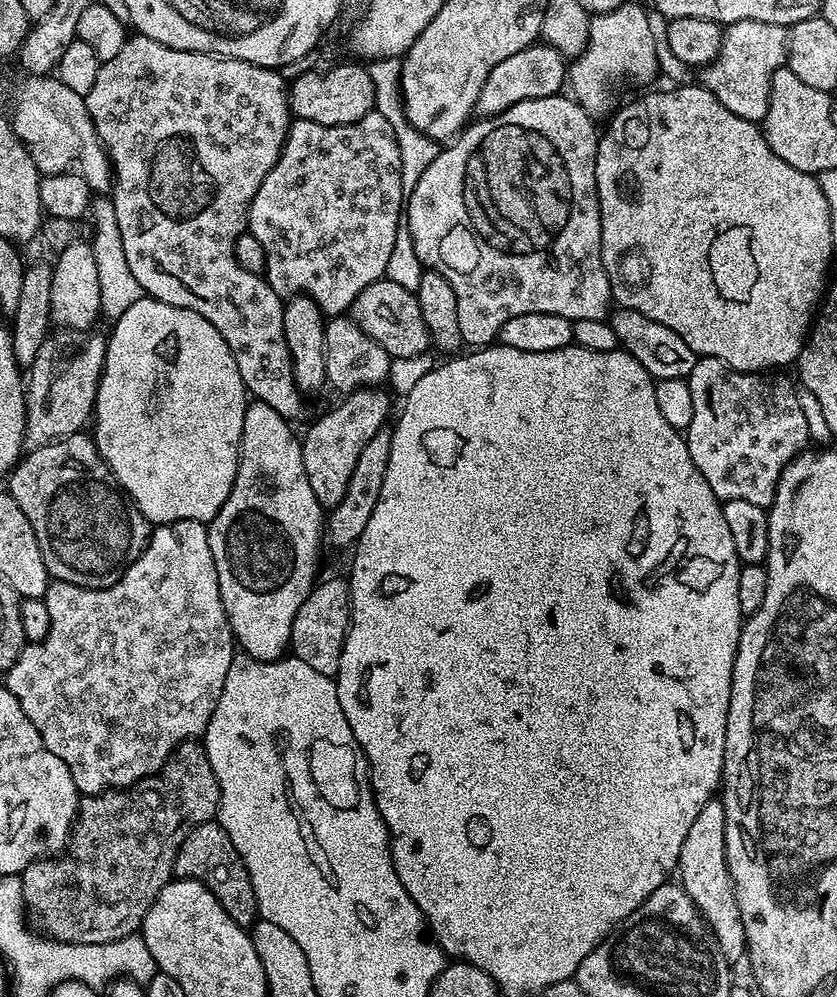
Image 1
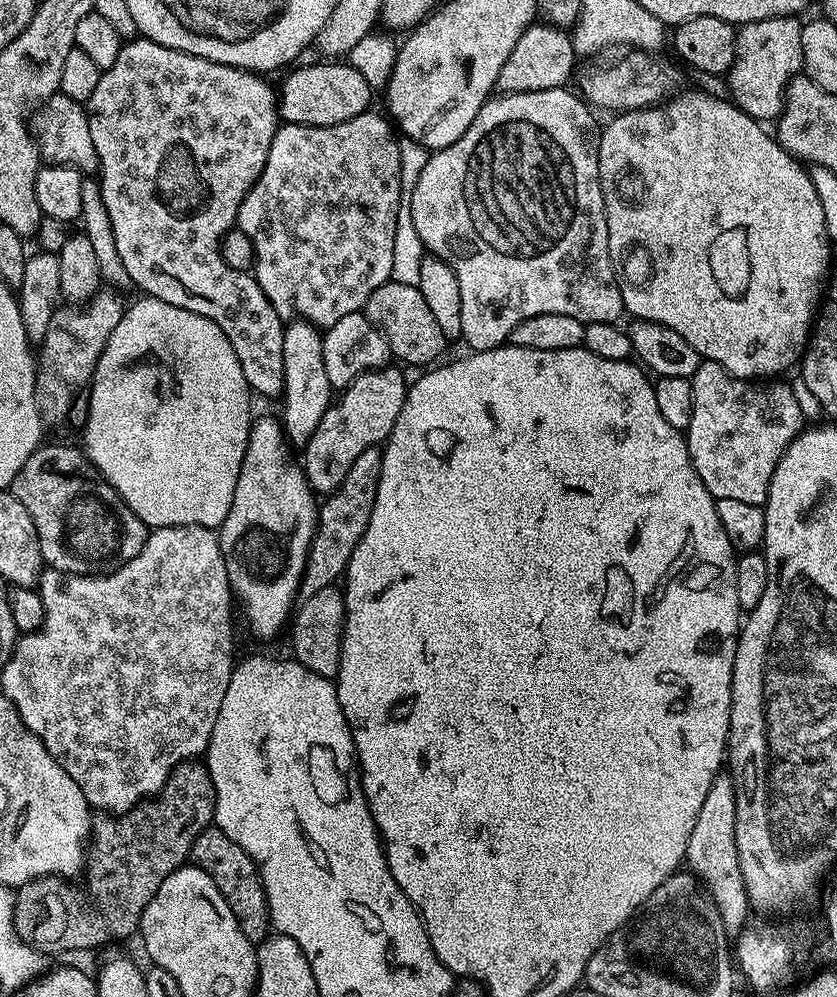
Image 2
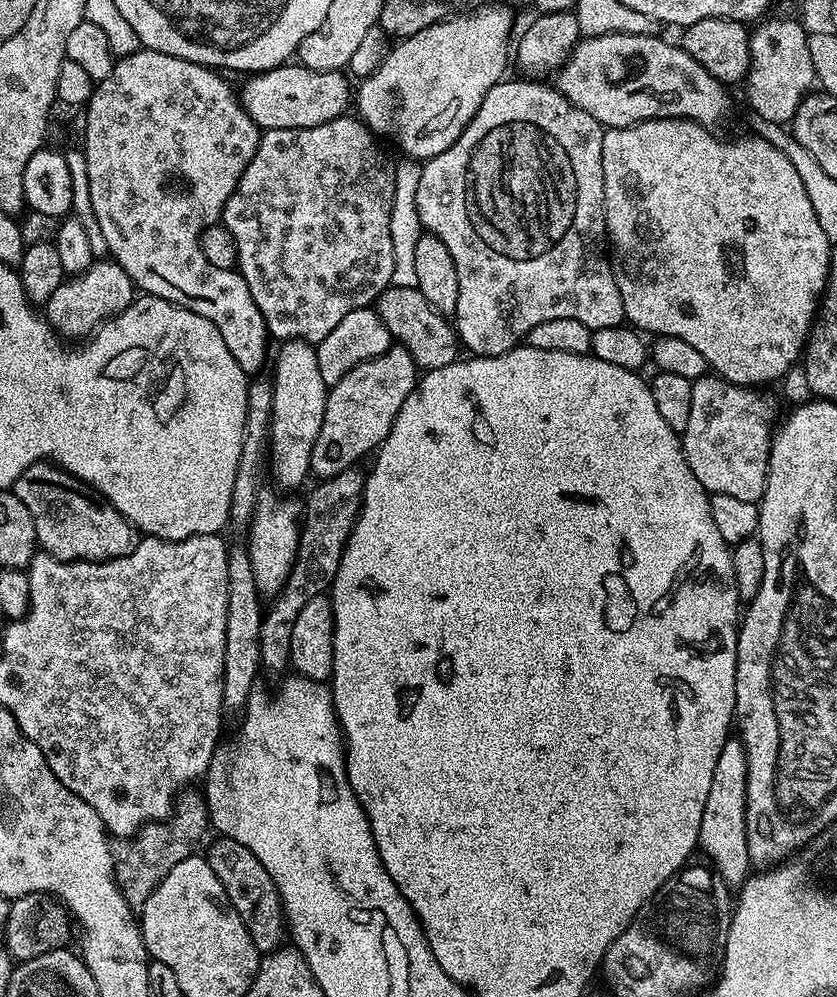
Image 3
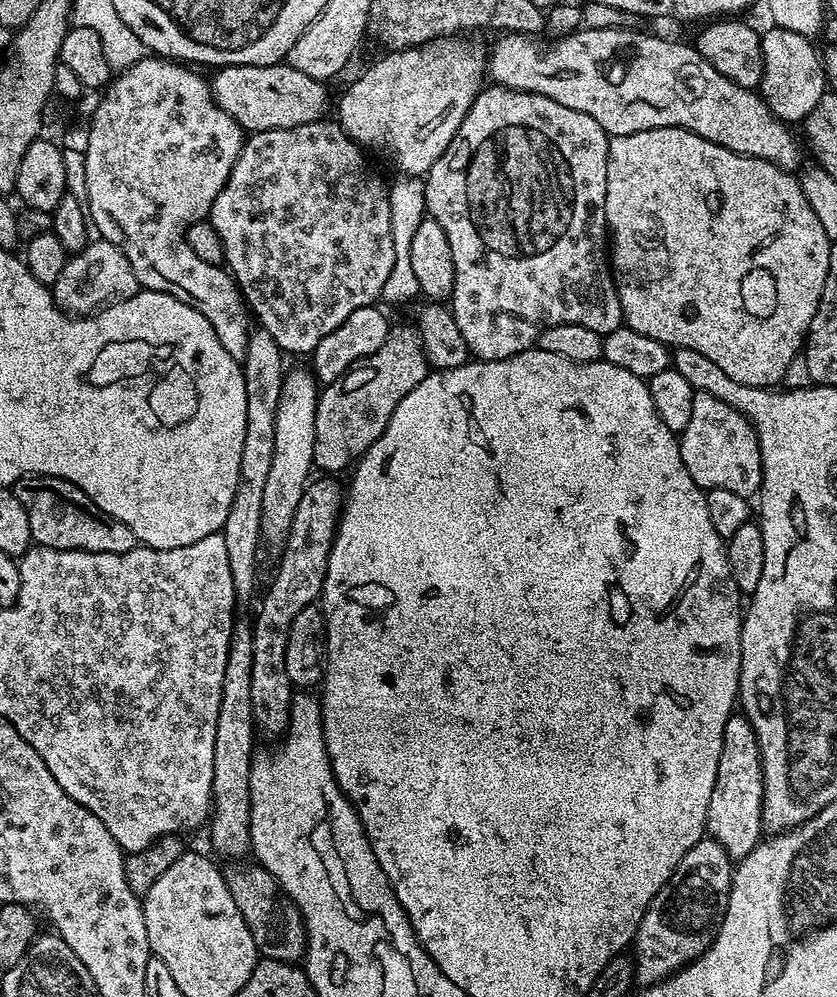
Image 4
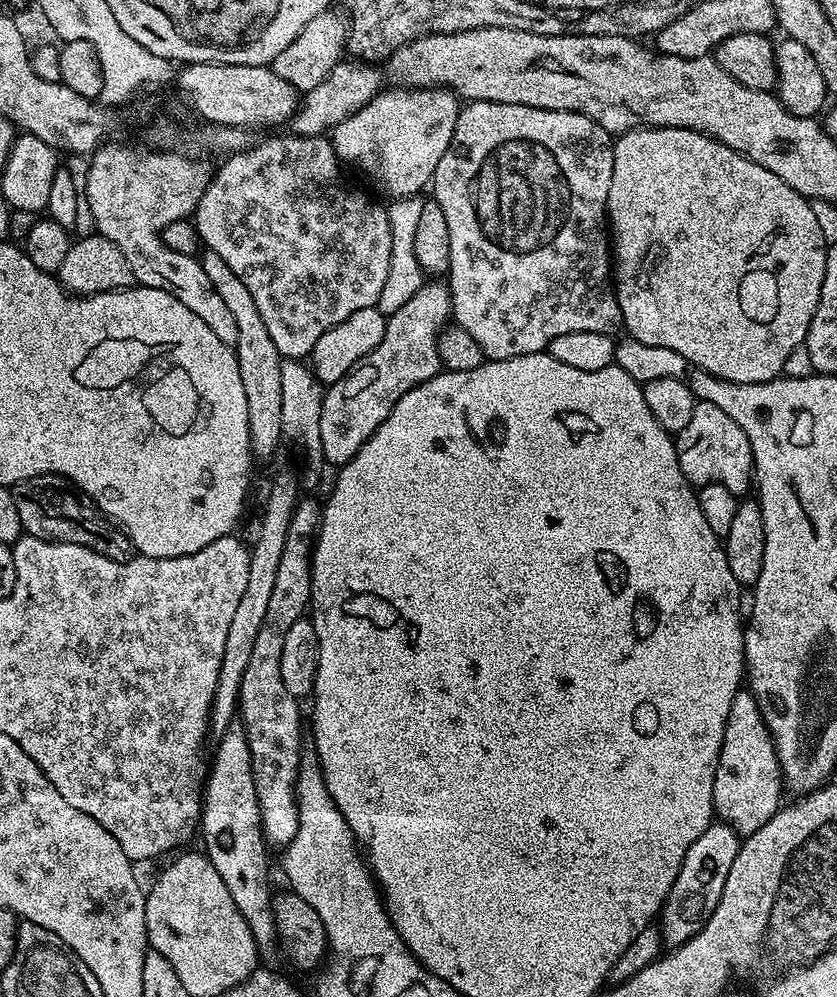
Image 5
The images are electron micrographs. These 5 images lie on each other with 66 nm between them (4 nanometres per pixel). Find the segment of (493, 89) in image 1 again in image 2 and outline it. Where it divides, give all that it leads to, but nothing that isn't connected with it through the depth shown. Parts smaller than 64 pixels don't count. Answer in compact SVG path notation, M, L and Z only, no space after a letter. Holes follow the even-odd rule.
M543 22L533 23L523 32L514 50L510 52L510 58L499 71L499 77L496 79L497 89L507 94L563 87L571 74L573 77L576 68L574 55L576 55L576 49L572 44L571 35L565 29Z

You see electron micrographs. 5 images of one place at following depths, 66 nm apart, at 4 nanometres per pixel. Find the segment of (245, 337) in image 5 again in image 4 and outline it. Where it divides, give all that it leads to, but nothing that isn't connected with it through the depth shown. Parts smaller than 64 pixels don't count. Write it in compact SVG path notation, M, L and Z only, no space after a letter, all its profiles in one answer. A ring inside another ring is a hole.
M263 326L249 331L246 342L246 354L242 361L244 381L246 382L246 442L242 442L242 466L238 466L238 490L234 490L234 502L230 502L230 514L222 535L226 542L226 554L230 557L230 574L234 578L234 590L237 601L244 602L252 596L256 586L256 551L261 551L260 527L262 526L262 493L266 490L266 477L270 471L270 461L274 459L274 424L278 418L278 398L282 398L282 382L286 371L285 353L280 351L278 342L270 338Z

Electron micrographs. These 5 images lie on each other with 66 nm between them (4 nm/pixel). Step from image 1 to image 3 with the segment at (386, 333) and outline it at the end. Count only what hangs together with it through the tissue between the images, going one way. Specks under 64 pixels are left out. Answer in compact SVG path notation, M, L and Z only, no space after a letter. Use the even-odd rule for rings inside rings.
M389 286L374 307L382 322L386 322L386 330L390 330L393 341L398 342L399 347L405 348L414 358L417 369L433 372L442 366L450 366L461 355L461 340L449 317L434 310L434 306L422 298L419 288Z

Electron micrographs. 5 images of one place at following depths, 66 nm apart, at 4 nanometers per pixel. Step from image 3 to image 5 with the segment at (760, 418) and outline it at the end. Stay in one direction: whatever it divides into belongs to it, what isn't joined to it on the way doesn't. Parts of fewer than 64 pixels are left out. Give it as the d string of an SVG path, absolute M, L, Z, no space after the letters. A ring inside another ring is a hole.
M699 401L694 406L694 415L686 430L675 437L678 466L682 466L682 474L689 484L717 484L726 486L738 498L743 497L747 488L754 484L754 469L752 467L752 447L738 422L726 414L714 402Z

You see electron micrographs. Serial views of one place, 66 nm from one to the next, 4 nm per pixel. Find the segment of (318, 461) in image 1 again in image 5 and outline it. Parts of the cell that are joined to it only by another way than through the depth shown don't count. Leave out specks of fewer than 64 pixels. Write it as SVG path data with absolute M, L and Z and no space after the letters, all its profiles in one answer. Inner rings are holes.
M432 278L420 287L418 294L384 321L382 342L362 358L342 379L327 385L321 406L322 454L329 465L343 466L386 422L390 410L414 386L434 378L441 371L436 341L452 315L452 293L447 283Z

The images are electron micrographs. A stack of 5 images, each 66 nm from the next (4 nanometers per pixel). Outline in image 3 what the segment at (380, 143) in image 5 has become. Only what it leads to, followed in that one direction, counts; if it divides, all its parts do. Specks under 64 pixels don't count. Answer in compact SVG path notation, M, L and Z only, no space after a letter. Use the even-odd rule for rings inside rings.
M484 4L481 8L461 11L437 23L418 30L418 34L403 37L397 46L389 47L386 58L369 76L359 81L354 92L354 112L377 137L396 136L405 157L423 162L442 154L462 134L462 130L474 118L482 98L490 94L495 84L505 79L510 66L510 42L512 12L504 4Z

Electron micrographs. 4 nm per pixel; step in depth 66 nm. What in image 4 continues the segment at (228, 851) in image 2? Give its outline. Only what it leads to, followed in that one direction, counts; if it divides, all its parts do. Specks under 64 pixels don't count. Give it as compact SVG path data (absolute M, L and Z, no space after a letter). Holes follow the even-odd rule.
M255 862L236 864L232 869L227 869L224 872L224 880L228 883L230 898L234 898L234 906L238 906L242 918L248 923L257 953L265 960L281 960L287 964L303 961L308 946L308 936L304 933L304 919L297 908L287 903L280 904L280 883Z

